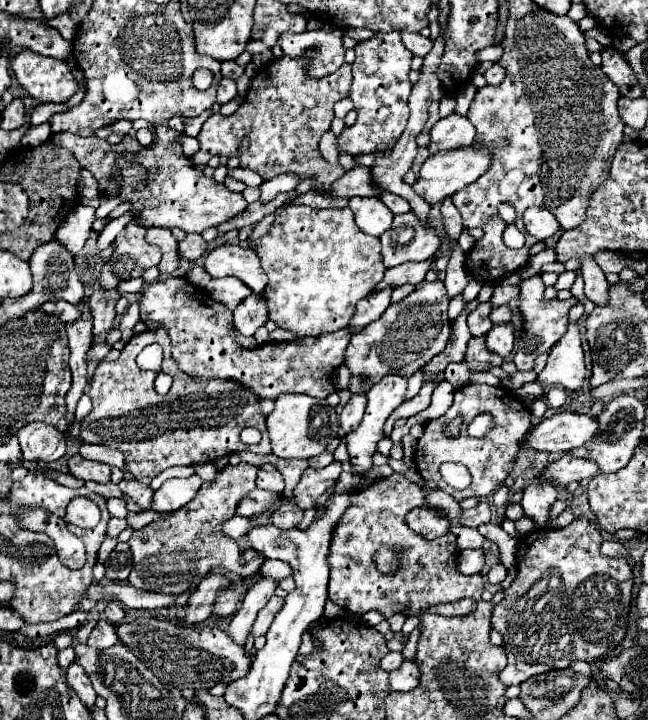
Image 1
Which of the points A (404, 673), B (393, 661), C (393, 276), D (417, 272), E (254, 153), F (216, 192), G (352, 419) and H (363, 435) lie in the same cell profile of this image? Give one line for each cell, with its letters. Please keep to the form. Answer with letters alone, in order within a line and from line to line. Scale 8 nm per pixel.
A
B
C D
E
F
G
H

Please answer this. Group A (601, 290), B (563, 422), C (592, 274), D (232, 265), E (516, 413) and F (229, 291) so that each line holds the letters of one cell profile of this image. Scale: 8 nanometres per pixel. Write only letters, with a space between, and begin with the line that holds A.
A C
B
D
E
F

